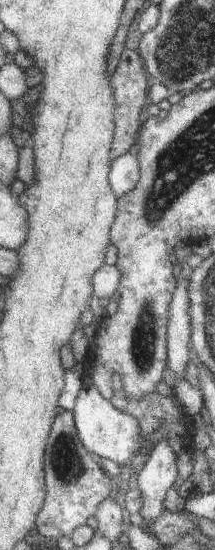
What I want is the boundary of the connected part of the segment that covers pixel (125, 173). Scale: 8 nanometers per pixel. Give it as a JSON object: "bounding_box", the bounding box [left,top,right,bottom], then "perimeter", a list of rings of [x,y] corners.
{"bounding_box":[111,152,141,199],"perimeter":[[[128,152],[113,162],[111,184],[119,199],[136,189],[141,180],[141,163],[139,156]]]}

